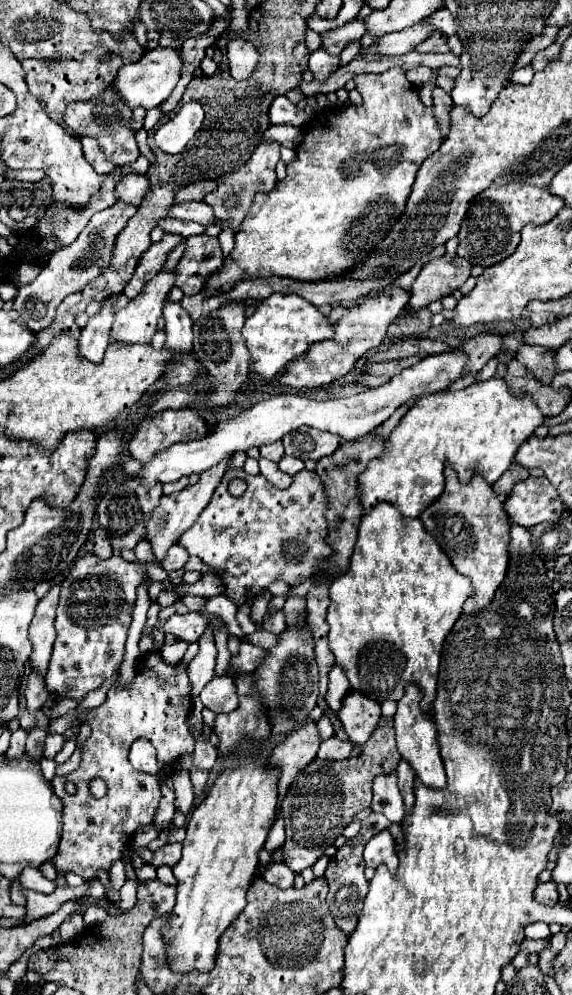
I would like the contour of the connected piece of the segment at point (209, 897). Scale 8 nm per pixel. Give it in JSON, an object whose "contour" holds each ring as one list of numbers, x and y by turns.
{"contour":[[240,757,242,767,234,771,224,771,214,781,208,795,194,807,186,839,182,841,182,857,172,867,176,877,176,905,170,911,168,923,160,929,166,947,166,961,168,967,176,973,208,973,216,965,218,955,218,941,222,933,232,925,232,921,242,913,246,905,246,891,256,875,258,867,258,851,264,847,268,833,276,821,276,805,278,805,278,773,274,769,266,769,266,765,256,765,256,757]]}

